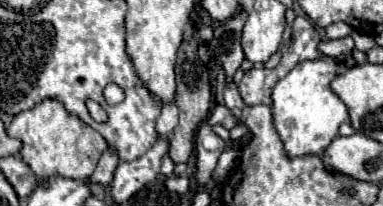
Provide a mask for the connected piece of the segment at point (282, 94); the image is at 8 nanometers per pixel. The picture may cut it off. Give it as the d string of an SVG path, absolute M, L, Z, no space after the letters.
M320 56L316 60L304 60L296 64L272 90L272 114L274 126L284 142L288 156L320 154L336 136L338 126L348 120L348 108L336 94L332 94L330 82L338 76L338 62L330 56Z

